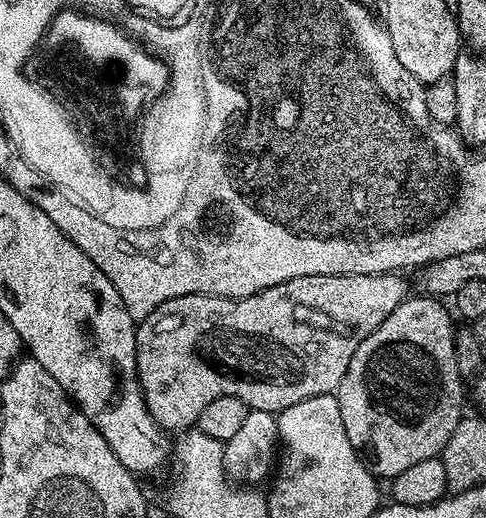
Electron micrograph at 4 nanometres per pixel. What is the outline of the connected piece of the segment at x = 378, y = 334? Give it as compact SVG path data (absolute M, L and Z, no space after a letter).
M410 295L406 300L356 347L348 371L336 390L340 403L340 419L348 431L348 443L364 458L375 478L392 479L400 471L408 471L412 463L439 456L443 447L456 431L456 423L464 416L462 410L462 385L464 379L458 370L455 318L445 309L441 300L425 295Z

